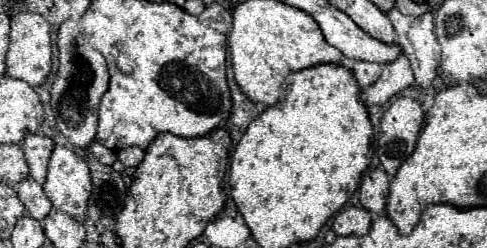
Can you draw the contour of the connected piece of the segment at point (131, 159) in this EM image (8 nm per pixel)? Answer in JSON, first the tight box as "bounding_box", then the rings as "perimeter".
{"bounding_box":[117,146,145,166],"perimeter":[[[131,146],[131,148],[123,148],[117,152],[117,160],[123,164],[123,166],[137,166],[141,160],[143,160],[145,152],[137,146]]]}

